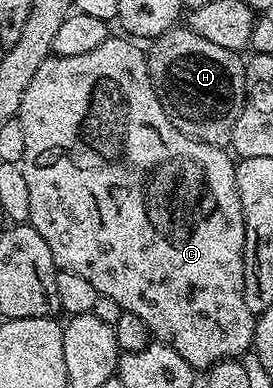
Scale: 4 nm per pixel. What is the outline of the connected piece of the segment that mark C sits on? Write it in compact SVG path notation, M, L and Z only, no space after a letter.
M113 34L103 42L103 46L95 46L95 50L87 54L50 54L43 66L35 70L23 94L23 106L19 106L16 114L16 119L23 126L23 158L20 165L23 178L27 178L28 223L41 235L43 242L47 242L47 250L51 250L53 261L60 271L87 278L87 282L95 286L98 296L110 296L114 302L119 302L122 312L139 314L139 318L147 322L150 333L160 343L171 346L171 350L175 350L183 362L187 362L194 370L208 370L221 360L244 356L253 346L255 314L247 310L247 301L243 298L245 219L237 189L237 166L234 157L224 147L193 140L171 126L171 118L167 118L151 82L146 53L142 49L140 52L133 44L136 43L132 39Z

